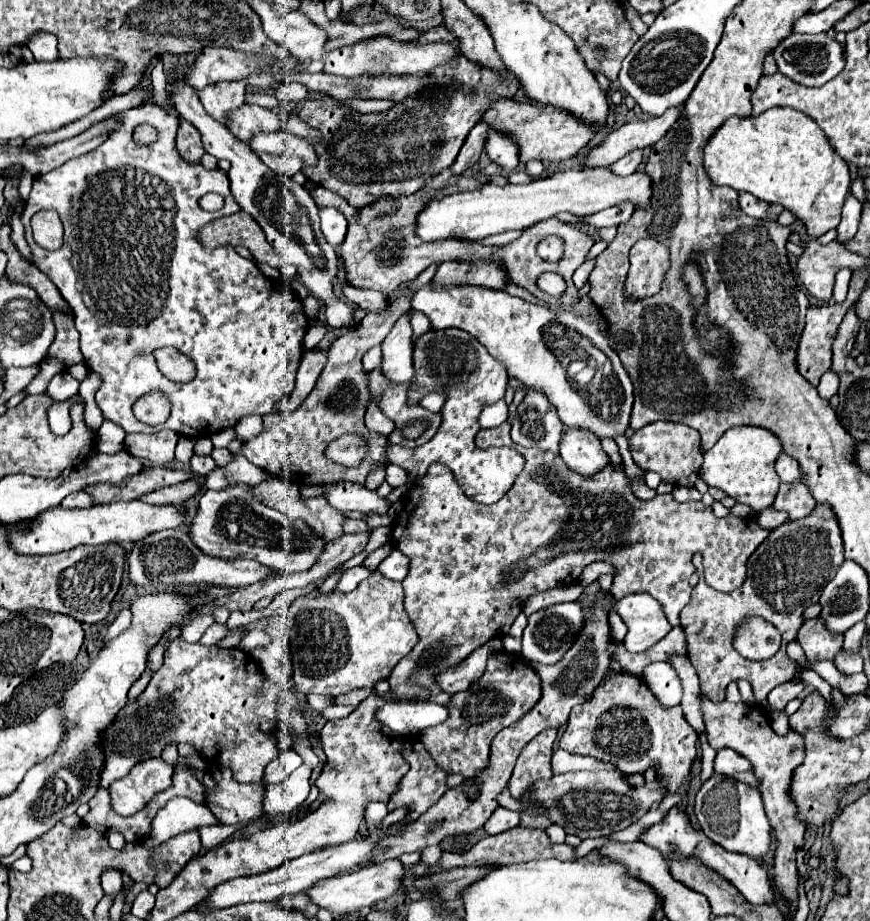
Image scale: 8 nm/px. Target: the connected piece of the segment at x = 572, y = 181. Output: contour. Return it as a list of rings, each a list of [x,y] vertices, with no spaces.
[[[584,169],[584,171],[558,171],[550,177],[540,177],[540,179],[532,179],[526,185],[504,185],[498,187],[494,183],[484,183],[482,189],[476,191],[466,191],[466,193],[454,193],[448,195],[444,199],[438,201],[430,201],[418,215],[416,219],[416,235],[422,241],[442,241],[442,239],[468,239],[468,241],[480,241],[484,237],[490,235],[498,235],[504,231],[512,231],[512,229],[528,229],[532,225],[536,225],[538,221],[550,219],[556,213],[572,213],[572,215],[592,215],[598,213],[606,207],[618,205],[620,201],[632,201],[636,207],[640,205],[648,205],[648,193],[650,193],[650,185],[648,185],[648,177],[644,177],[644,173],[632,173],[628,177],[618,177],[614,175],[610,169]]]

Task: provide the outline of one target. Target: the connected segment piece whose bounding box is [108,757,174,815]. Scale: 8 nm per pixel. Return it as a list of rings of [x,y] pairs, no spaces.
[[[144,759],[136,763],[130,773],[114,781],[110,789],[112,807],[120,815],[132,815],[142,809],[158,791],[164,791],[172,783],[174,767],[158,759]]]

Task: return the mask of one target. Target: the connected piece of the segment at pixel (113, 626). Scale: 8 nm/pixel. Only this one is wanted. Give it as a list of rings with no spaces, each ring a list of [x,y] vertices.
[[[128,609],[120,611],[120,613],[116,615],[116,619],[114,619],[114,621],[110,623],[110,627],[108,627],[106,641],[110,641],[112,637],[116,637],[116,635],[120,635],[124,629],[128,629],[128,625],[130,625],[130,619],[132,619],[132,615],[130,615],[130,611],[128,611]]]

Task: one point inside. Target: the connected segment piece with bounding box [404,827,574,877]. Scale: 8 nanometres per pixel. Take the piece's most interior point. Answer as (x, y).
(520, 844)

